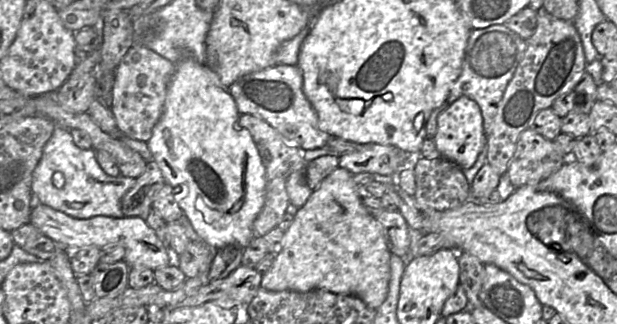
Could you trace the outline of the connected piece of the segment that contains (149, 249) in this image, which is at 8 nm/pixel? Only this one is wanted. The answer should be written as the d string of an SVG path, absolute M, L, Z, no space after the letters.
M34 203L31 208L30 224L42 234L61 244L66 250L74 251L83 247L104 246L117 243L125 248L124 261L129 268L145 266L150 270L170 265L167 249L141 217L113 218L94 216L88 219L73 218L42 203Z

